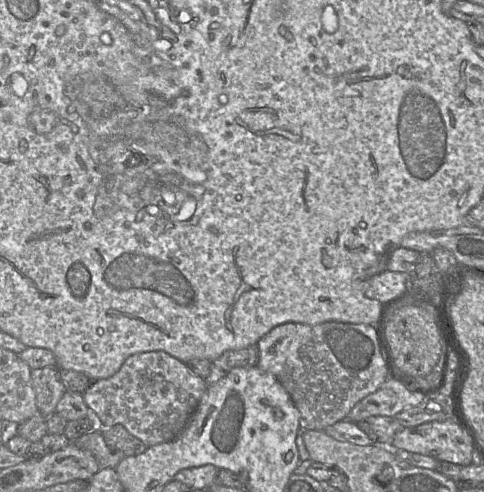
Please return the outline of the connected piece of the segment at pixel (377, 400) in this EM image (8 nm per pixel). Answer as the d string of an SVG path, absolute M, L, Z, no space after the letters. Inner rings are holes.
M388 378L375 392L360 400L348 414L348 420L357 423L369 416L395 415L407 408L419 405L425 396L412 392L399 381Z

